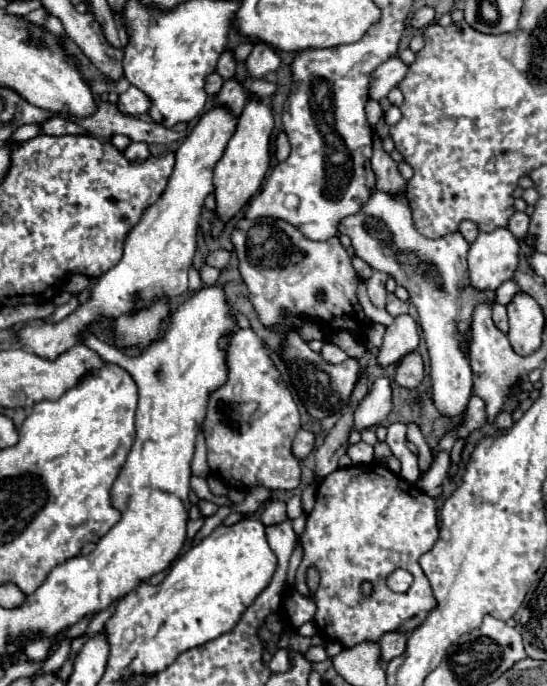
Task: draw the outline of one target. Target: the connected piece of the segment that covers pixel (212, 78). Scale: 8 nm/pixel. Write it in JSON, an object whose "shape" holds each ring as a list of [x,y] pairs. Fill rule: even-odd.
{"shape":[[[210,73],[208,77],[206,77],[206,93],[208,95],[216,95],[218,91],[220,91],[220,87],[222,87],[222,83],[224,83],[224,79],[218,75],[218,73]]]}

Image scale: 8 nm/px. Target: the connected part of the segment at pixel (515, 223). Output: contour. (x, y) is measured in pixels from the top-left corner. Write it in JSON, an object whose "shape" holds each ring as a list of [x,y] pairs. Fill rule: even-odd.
{"shape":[[[514,213],[510,217],[510,223],[508,223],[508,231],[516,237],[516,239],[524,239],[526,231],[528,231],[528,223],[530,223],[530,217],[526,213]]]}

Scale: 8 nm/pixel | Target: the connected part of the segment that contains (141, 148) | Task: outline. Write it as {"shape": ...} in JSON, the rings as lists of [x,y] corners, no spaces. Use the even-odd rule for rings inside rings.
{"shape":[[[130,143],[124,155],[128,161],[146,161],[150,157],[150,151],[146,143]]]}

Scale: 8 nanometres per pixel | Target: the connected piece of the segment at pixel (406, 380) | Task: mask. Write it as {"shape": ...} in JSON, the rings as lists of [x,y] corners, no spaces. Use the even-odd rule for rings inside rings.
{"shape":[[[408,353],[400,363],[398,363],[398,369],[396,369],[396,383],[402,385],[402,387],[408,387],[408,389],[416,389],[422,379],[424,379],[424,363],[422,363],[422,357],[420,353]]]}

